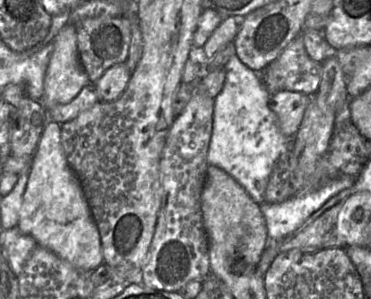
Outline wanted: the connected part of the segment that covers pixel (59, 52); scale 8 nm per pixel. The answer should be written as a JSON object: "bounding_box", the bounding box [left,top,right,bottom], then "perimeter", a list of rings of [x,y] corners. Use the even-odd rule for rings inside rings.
{"bounding_box":[38,24,91,109],"perimeter":[[[65,24],[53,38],[54,49],[44,77],[44,92],[38,100],[45,109],[71,101],[79,91],[91,83],[78,56],[76,29],[73,24]]]}

